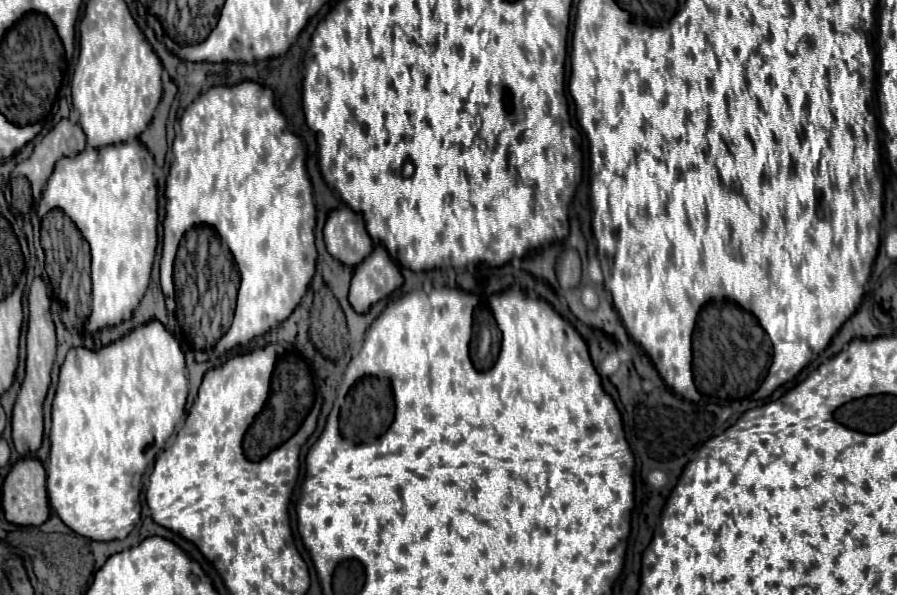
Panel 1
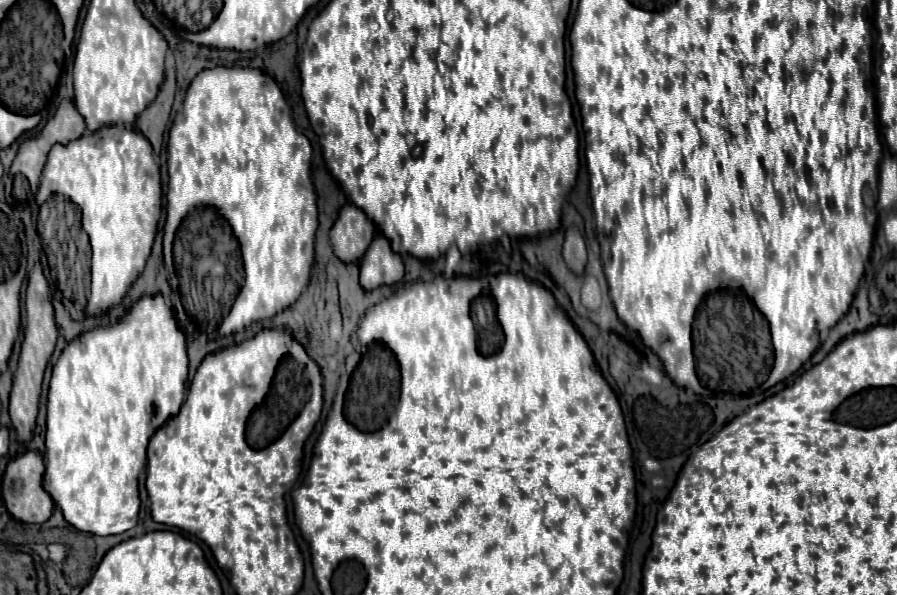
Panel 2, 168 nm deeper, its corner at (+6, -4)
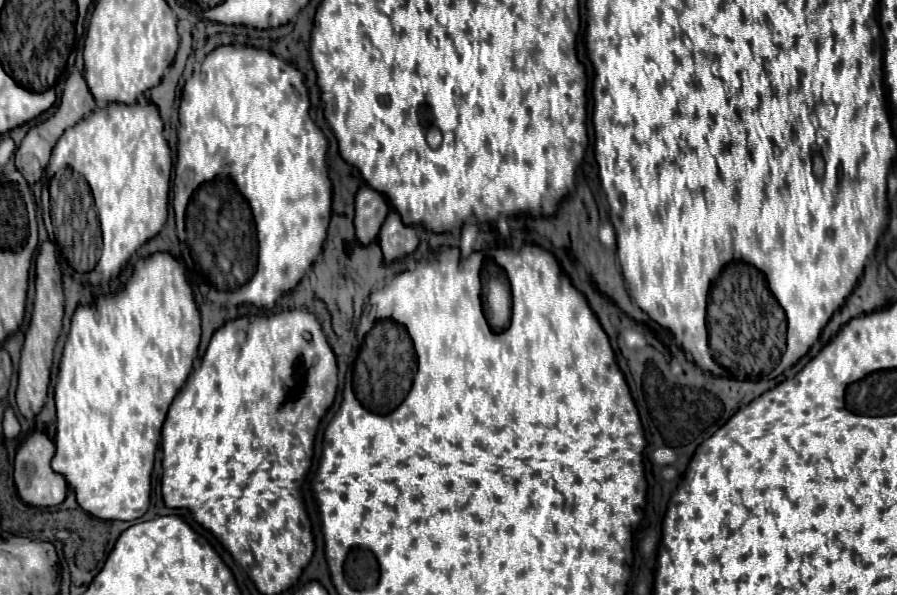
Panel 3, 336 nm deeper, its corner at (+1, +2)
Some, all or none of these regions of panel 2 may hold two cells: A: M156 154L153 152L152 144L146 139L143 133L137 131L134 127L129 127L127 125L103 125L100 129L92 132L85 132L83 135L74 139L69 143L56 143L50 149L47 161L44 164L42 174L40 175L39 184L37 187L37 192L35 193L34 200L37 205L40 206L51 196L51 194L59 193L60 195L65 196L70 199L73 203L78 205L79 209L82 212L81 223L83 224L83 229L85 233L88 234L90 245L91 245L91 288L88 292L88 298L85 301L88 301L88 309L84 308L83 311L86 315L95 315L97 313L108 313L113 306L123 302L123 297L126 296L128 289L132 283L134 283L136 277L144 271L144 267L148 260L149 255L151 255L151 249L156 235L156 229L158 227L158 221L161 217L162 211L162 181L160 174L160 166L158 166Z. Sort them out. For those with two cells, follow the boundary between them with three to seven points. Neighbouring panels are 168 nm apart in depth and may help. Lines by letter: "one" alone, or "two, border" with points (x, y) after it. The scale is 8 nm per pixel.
A: one

